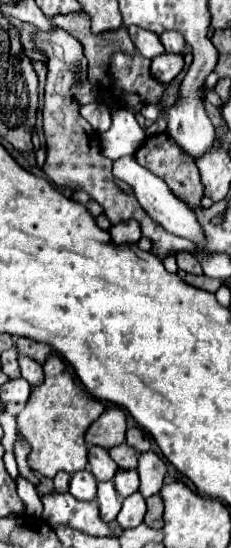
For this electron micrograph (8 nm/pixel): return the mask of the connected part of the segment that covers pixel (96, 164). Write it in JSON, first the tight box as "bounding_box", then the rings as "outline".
{"bounding_box":[31,28,199,260],"outline":[[[53,28],[49,32],[33,32],[31,40],[33,40],[35,48],[41,50],[41,54],[45,54],[45,58],[47,58],[47,84],[45,84],[45,106],[43,106],[43,134],[45,134],[45,148],[47,148],[47,160],[45,160],[43,172],[47,174],[47,178],[59,188],[87,192],[95,202],[101,204],[101,208],[103,208],[105,216],[111,220],[111,224],[125,222],[129,218],[137,220],[141,224],[143,236],[153,242],[151,254],[159,256],[161,260],[165,260],[165,256],[177,254],[177,252],[199,254],[197,244],[193,244],[191,240],[173,236],[167,230],[163,230],[159,224],[155,224],[149,218],[149,214],[141,208],[141,204],[133,196],[131,188],[127,188],[121,182],[115,184],[115,178],[111,174],[113,162],[101,154],[99,134],[93,132],[89,122],[81,118],[81,114],[79,114],[81,104],[75,100],[75,96],[71,92],[73,86],[87,82],[89,62],[83,54],[81,42],[61,28]]]}

